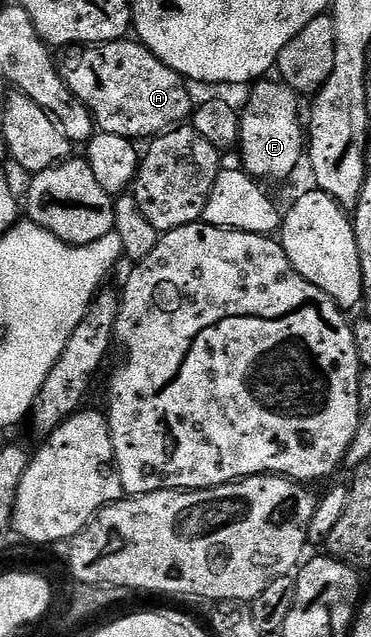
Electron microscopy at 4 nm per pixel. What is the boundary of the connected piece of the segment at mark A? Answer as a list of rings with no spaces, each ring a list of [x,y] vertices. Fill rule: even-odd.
[[[126,37],[114,43],[86,46],[70,63],[62,62],[63,81],[93,114],[93,121],[104,134],[134,141],[152,140],[164,131],[180,127],[192,116],[195,99],[189,96],[186,80],[175,69],[163,65],[151,49]]]

